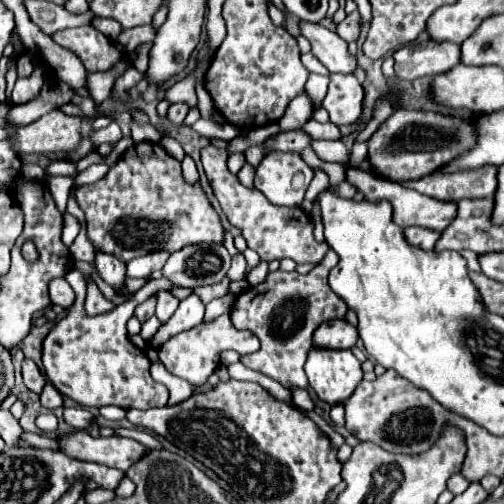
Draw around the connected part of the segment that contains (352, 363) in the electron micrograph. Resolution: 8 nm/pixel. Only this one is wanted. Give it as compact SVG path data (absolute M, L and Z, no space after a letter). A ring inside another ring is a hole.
M311 348L305 374L319 400L331 406L343 404L363 380L361 362L351 350Z

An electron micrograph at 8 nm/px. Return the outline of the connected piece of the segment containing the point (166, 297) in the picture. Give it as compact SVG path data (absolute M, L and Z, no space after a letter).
M159 292L157 296L157 310L155 310L155 316L161 320L161 322L167 322L171 318L171 314L177 310L179 306L179 300L171 294L171 292Z

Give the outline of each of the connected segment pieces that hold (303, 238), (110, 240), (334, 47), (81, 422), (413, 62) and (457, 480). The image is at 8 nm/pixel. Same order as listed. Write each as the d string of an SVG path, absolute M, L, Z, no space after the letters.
M205 146L201 150L201 162L207 180L213 188L213 194L217 196L227 220L231 222L231 226L243 232L243 238L247 240L249 248L255 250L261 260L271 262L291 258L297 264L319 264L323 260L325 252L329 250L329 244L315 240L313 222L303 208L279 208L277 204L271 204L259 190L245 188L239 178L227 170L227 152L221 148Z
M139 142L127 148L99 182L77 188L75 196L81 210L85 212L87 238L91 240L95 252L111 254L125 264L137 256L145 256L157 250L167 250L169 254L173 254L179 248L191 244L223 244L225 240L225 228L219 220L219 214L207 200L199 180L189 184L183 178L181 162L169 156L155 142Z
M299 22L301 34L311 42L311 52L329 72L341 72L349 74L355 72L357 62L347 52L347 42L333 30L325 28L323 24L309 24Z
M77 406L77 408L65 408L65 422L77 430L85 430L89 428L89 424L93 424L95 416L89 408Z
M419 38L415 44L395 50L393 60L395 76L401 80L415 80L427 74L435 76L459 64L459 44L435 44L427 38Z
M457 474L457 476L451 476L449 482L447 482L447 488L449 488L449 492L453 492L453 494L465 492L467 486L469 486L469 480L463 478L463 476L459 476L459 474Z

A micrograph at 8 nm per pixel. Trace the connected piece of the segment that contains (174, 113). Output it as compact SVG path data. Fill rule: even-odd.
M171 104L169 106L169 112L167 112L167 118L173 122L173 124L181 124L183 120L185 120L185 116L187 116L187 112L189 112L189 106L187 104Z

